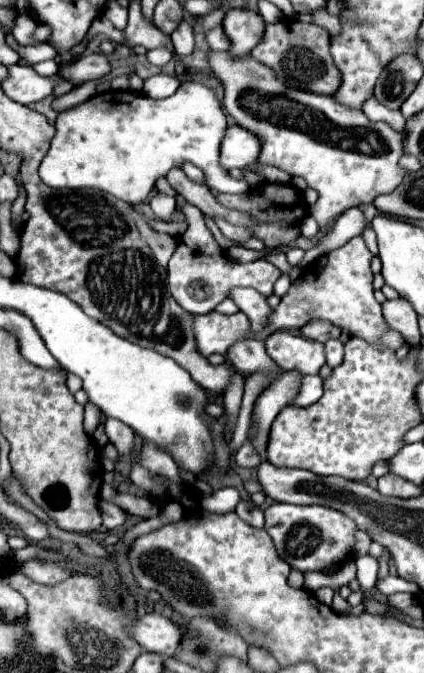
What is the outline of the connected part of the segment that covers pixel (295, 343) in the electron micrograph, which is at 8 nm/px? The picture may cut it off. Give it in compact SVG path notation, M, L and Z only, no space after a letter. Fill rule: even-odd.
M275 332L265 342L267 354L283 368L283 370L299 370L303 374L317 374L325 364L323 344L307 340L303 336L295 336L291 332Z

